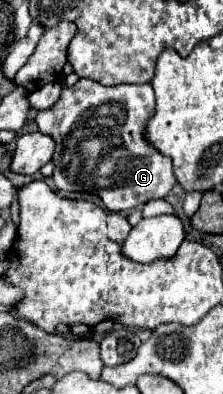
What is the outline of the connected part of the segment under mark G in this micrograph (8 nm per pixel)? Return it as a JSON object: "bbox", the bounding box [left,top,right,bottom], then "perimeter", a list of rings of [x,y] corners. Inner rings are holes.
{"bbox":[36,79,176,213],"perimeter":[[[78,79],[74,87],[64,87],[58,103],[46,111],[40,111],[36,117],[40,133],[50,135],[56,143],[56,151],[52,157],[52,179],[56,187],[62,191],[98,195],[106,209],[114,213],[136,209],[152,199],[164,199],[176,185],[172,159],[152,149],[142,135],[142,127],[154,115],[154,105],[156,97],[150,83],[104,87],[90,79]],[[118,127],[122,137],[122,149],[128,151],[128,159],[122,159],[122,163],[112,169],[96,169],[96,157],[106,159],[108,155],[114,155],[112,149],[116,145],[112,143],[114,137],[110,135],[110,131]],[[96,133],[100,133],[100,137],[96,137]]]}

